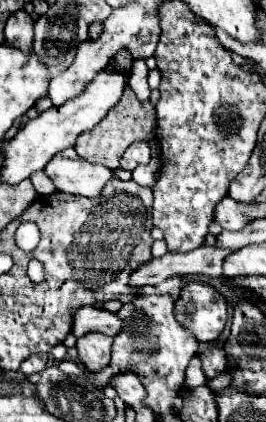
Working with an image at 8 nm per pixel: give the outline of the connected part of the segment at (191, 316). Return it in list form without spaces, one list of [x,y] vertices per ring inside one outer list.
[[[189,280],[175,300],[175,320],[199,342],[217,340],[227,320],[227,300],[211,284]]]

